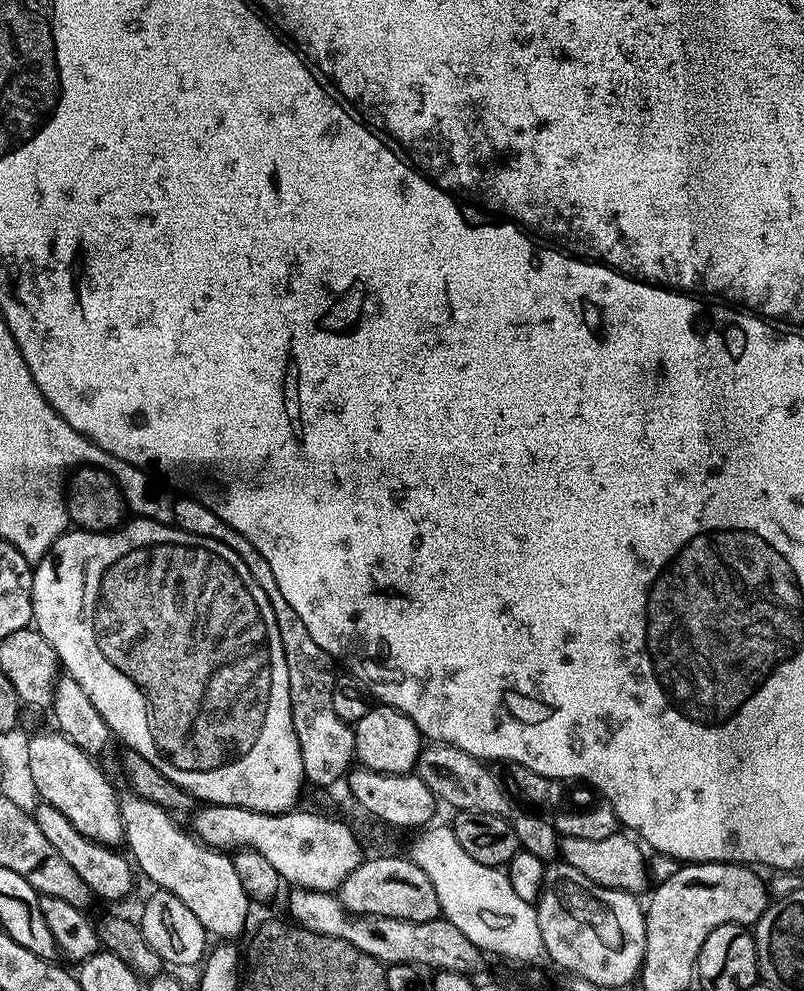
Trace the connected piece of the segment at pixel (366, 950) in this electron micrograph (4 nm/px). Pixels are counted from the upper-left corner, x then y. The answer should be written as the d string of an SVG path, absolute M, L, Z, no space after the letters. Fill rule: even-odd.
M296 888L289 892L292 892L288 896L288 912L292 915L289 917L301 928L342 938L350 942L350 946L358 946L362 954L370 954L385 966L411 964L421 969L432 968L431 970L441 972L465 974L477 971L476 963L479 962L481 953L476 944L470 942L470 938L466 938L466 934L462 934L462 930L458 930L458 926L448 920L437 918L430 922L410 922L402 918L349 915L336 894L315 892L309 888Z

